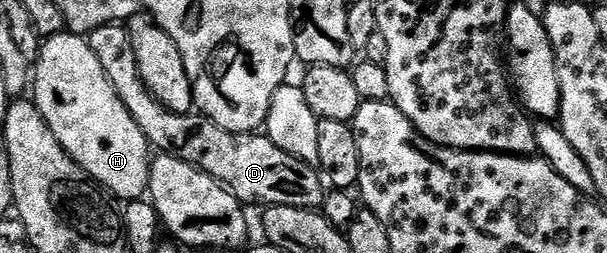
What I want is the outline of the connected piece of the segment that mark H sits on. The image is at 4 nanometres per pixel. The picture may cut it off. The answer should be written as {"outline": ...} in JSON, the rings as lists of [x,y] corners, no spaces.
{"outline":[[[72,33],[48,36],[42,42],[41,54],[35,60],[35,66],[37,72],[33,75],[31,98],[37,104],[39,113],[43,113],[61,148],[87,172],[94,183],[104,187],[118,200],[142,198],[149,190],[151,144],[139,125],[135,125],[131,113],[127,113],[123,101],[119,101],[119,93],[115,93],[111,81],[107,81],[107,73],[103,73],[99,57],[95,57],[95,53],[89,48],[88,38]]]}

